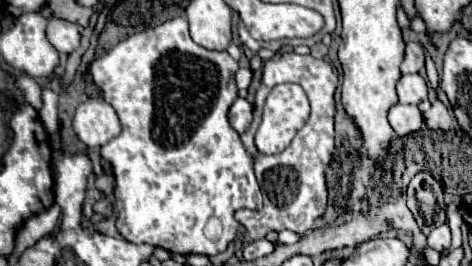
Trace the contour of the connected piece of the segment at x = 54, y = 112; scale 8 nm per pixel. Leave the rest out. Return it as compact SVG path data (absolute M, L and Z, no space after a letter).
M50 89L41 91L43 106L39 111L39 117L47 129L47 133L55 133L59 129L58 95Z

